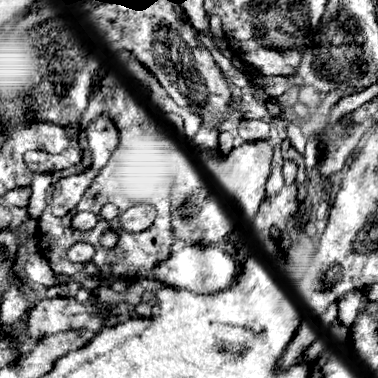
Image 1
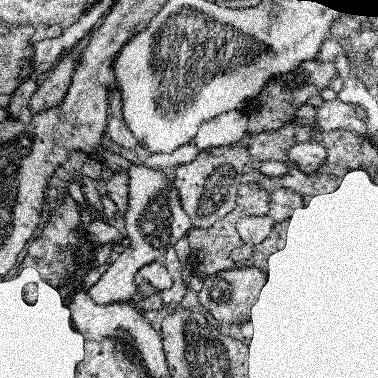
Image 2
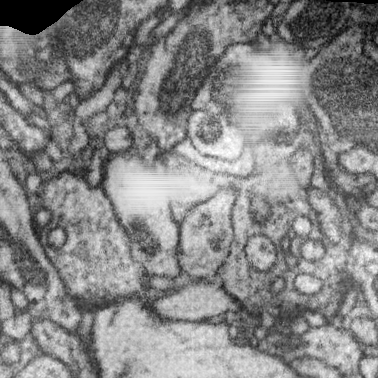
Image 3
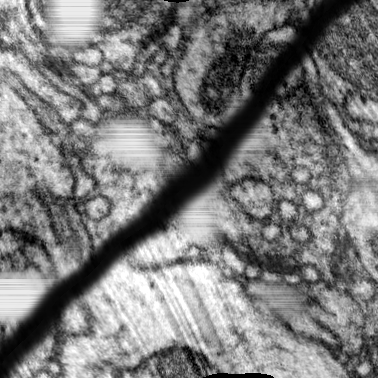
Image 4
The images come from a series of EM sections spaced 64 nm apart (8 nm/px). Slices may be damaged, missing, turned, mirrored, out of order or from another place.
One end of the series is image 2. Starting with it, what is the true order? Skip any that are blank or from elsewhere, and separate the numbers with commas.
2, 1, 3, 4

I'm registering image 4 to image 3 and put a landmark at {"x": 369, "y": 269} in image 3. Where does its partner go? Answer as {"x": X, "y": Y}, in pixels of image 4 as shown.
{"x": 367, "y": 226}

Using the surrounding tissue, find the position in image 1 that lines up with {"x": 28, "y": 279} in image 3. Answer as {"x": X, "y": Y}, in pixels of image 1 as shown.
{"x": 327, "y": 289}

